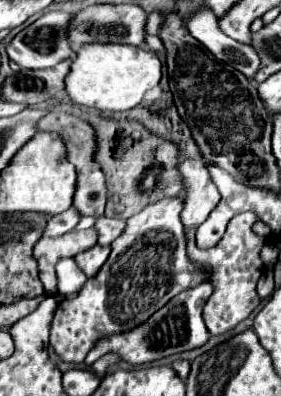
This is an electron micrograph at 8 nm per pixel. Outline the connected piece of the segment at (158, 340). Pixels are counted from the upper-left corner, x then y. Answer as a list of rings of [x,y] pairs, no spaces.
[[[209,281],[201,283],[199,287],[179,293],[163,309],[159,309],[147,323],[135,327],[133,331],[127,331],[121,335],[111,335],[109,339],[97,341],[97,345],[85,357],[85,365],[93,365],[99,357],[103,357],[109,351],[119,353],[123,357],[123,361],[143,365],[143,363],[151,363],[151,361],[157,361],[157,359],[163,359],[163,357],[169,357],[175,353],[203,347],[209,341],[209,331],[203,323],[201,311],[211,293],[213,293],[213,285]]]

